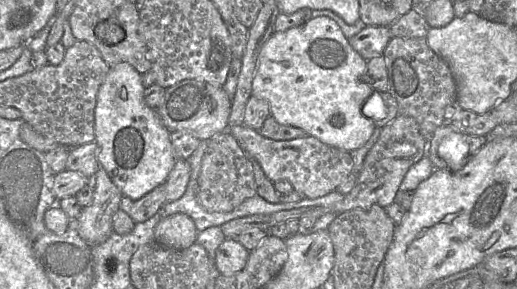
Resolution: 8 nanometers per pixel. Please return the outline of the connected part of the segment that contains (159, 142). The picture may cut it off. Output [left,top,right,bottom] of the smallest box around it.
[95,62,176,200]

